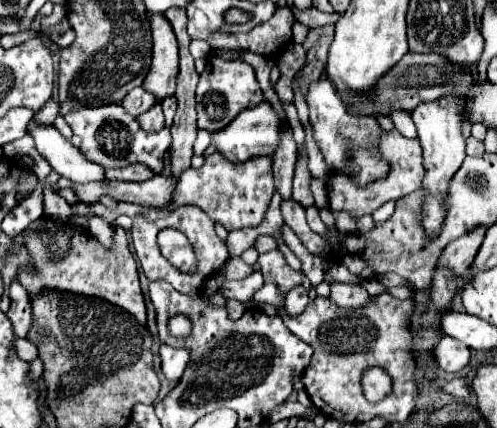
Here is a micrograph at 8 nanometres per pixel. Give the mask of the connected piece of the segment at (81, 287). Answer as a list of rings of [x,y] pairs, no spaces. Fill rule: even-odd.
[[[40,220],[32,222],[24,232],[24,245],[28,246],[28,250],[32,252],[34,270],[21,270],[20,284],[30,294],[36,294],[40,290],[46,290],[46,292],[58,290],[58,292],[70,292],[70,294],[74,292],[74,294],[82,294],[82,296],[96,296],[96,298],[102,298],[110,304],[116,304],[116,306],[128,310],[132,316],[136,316],[136,320],[142,326],[146,326],[146,304],[144,304],[144,294],[140,290],[136,260],[128,250],[126,232],[122,228],[116,228],[112,250],[106,250],[96,238],[92,238],[90,234],[84,232],[84,234],[76,234],[72,238],[72,250],[64,260],[52,262],[46,256],[46,244],[42,242],[42,238],[34,229],[34,226],[38,226],[38,222]]]

